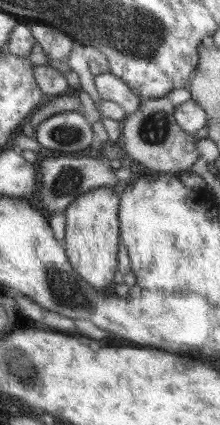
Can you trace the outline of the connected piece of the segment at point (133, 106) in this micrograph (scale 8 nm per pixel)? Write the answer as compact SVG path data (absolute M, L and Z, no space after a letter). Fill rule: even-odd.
M101 73L94 76L94 85L101 97L101 100L108 100L118 103L128 113L133 113L139 109L141 97L133 93L125 82L119 77L109 73Z

